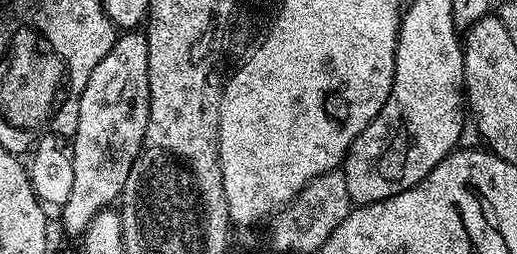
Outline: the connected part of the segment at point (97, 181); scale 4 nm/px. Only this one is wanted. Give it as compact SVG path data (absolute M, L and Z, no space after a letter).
M127 30L116 39L115 45L93 66L93 74L89 74L89 82L85 82L85 90L79 103L79 121L73 139L70 141L73 158L73 187L69 199L61 205L63 212L63 228L69 235L80 237L97 218L99 212L106 212L111 204L123 195L125 178L129 178L129 170L133 170L133 162L143 149L145 126L149 126L149 50L147 38L142 31Z

